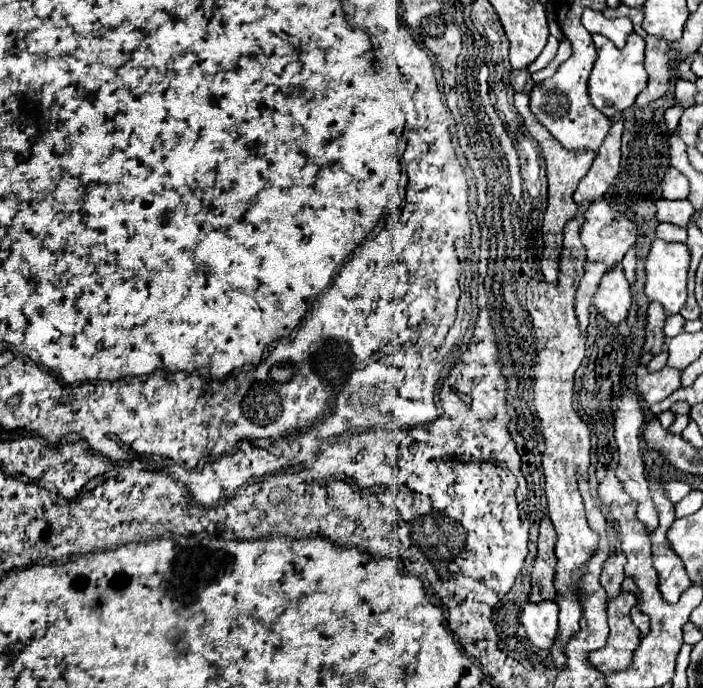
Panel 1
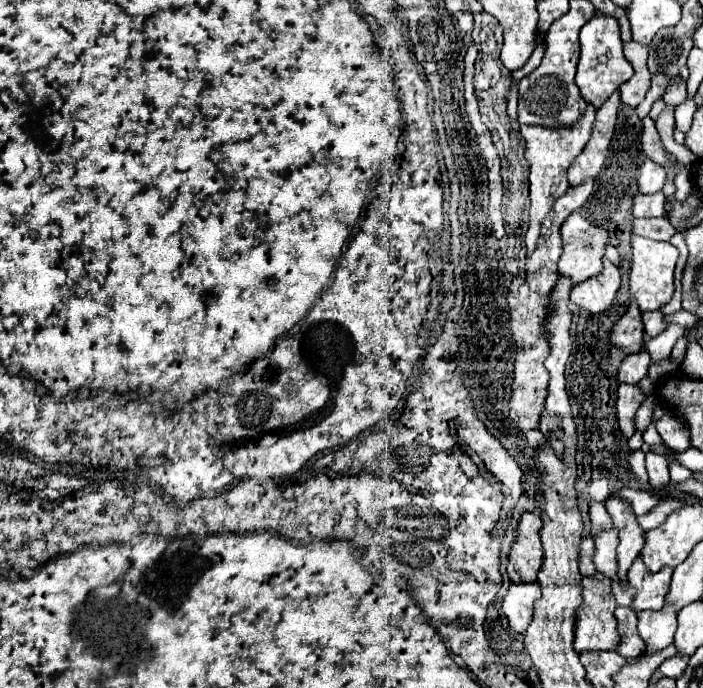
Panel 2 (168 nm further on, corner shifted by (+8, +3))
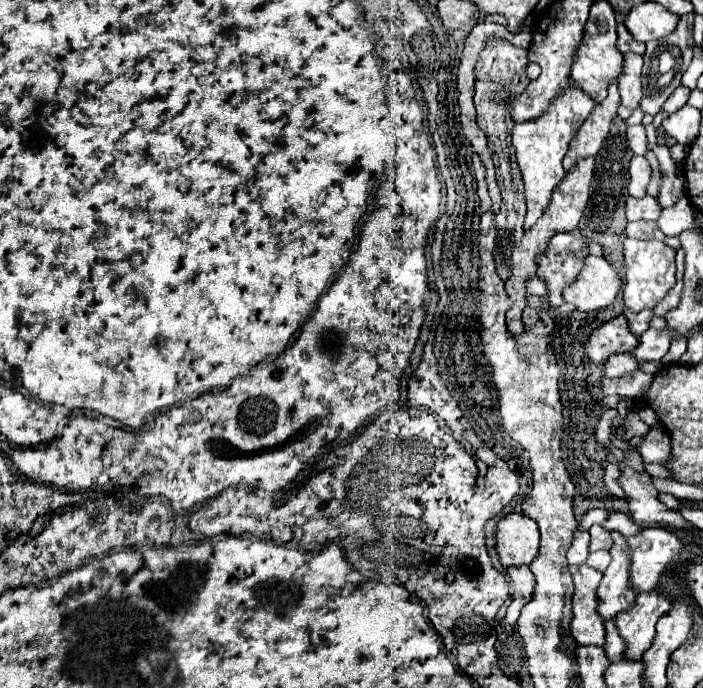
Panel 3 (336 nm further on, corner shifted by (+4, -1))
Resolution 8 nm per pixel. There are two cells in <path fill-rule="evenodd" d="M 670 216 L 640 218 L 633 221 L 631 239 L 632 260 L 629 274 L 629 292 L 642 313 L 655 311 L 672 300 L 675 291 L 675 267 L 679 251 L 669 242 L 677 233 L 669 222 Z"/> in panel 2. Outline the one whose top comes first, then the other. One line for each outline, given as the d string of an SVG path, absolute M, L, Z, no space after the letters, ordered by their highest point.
M667 215L634 219L633 235L644 236L644 238L656 241L669 241L677 233L669 219L670 216Z
M633 235L631 239L632 260L629 274L629 292L642 313L655 311L672 300L675 291L675 267L679 251L669 241L656 241Z

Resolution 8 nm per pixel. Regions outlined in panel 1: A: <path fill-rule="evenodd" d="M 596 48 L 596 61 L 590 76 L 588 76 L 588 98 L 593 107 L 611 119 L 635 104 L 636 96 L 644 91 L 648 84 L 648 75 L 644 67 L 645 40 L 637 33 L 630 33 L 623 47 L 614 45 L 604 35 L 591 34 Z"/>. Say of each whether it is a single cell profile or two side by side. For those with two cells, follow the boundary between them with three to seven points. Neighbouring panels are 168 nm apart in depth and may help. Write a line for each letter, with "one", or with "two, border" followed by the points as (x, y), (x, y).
A: one

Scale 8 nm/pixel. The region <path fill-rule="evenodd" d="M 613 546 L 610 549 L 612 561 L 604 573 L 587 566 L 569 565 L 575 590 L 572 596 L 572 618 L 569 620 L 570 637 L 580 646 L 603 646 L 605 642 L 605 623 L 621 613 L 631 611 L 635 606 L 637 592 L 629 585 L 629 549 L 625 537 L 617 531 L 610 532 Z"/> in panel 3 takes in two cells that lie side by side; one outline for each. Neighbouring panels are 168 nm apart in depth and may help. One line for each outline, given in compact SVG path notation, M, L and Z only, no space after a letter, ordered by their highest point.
M610 532L613 546L609 561L597 588L597 615L602 621L615 619L635 606L637 592L629 585L629 549L625 537Z
M569 565L575 590L572 596L572 618L569 620L570 637L580 646L603 646L605 621L597 615L597 588L603 572L587 566Z

